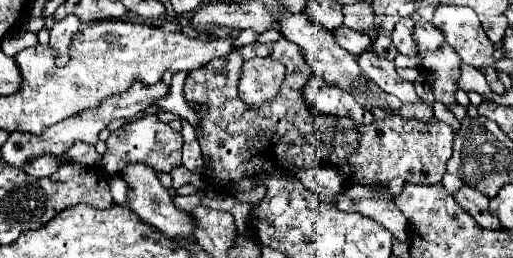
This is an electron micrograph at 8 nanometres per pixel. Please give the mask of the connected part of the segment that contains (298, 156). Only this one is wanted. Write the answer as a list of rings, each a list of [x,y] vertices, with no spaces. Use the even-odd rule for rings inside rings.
[[[286,38],[274,44],[254,42],[236,48],[232,54],[212,60],[208,66],[188,74],[184,84],[184,98],[200,116],[196,134],[204,156],[202,174],[206,184],[214,186],[212,190],[220,190],[220,196],[234,196],[238,202],[250,204],[254,208],[266,196],[262,176],[282,174],[296,178],[298,170],[326,162],[322,158],[328,158],[328,152],[322,150],[320,136],[312,122],[314,114],[308,110],[302,96],[310,74],[312,70],[306,64],[304,52],[300,46],[288,42]],[[252,56],[270,56],[284,62],[286,66],[282,92],[260,110],[244,106],[244,102],[238,98],[240,66]]]

